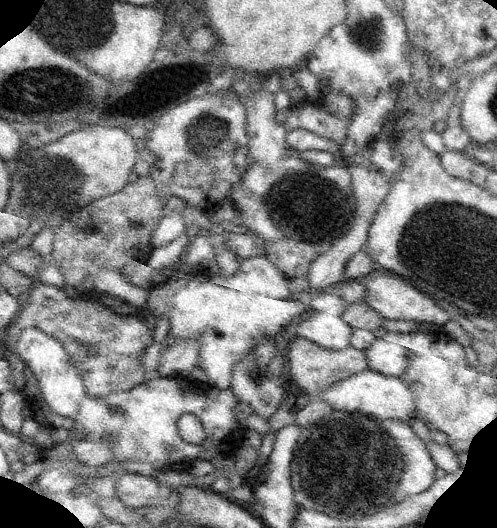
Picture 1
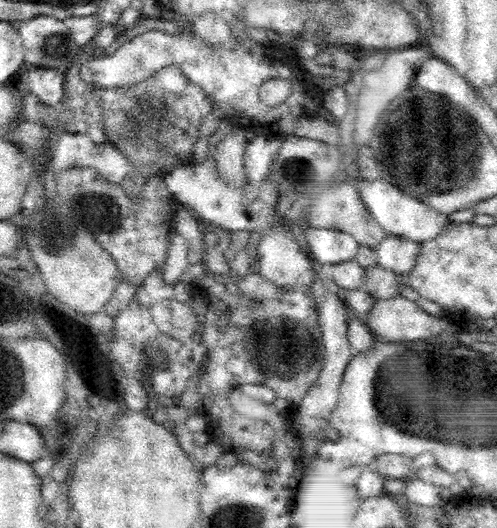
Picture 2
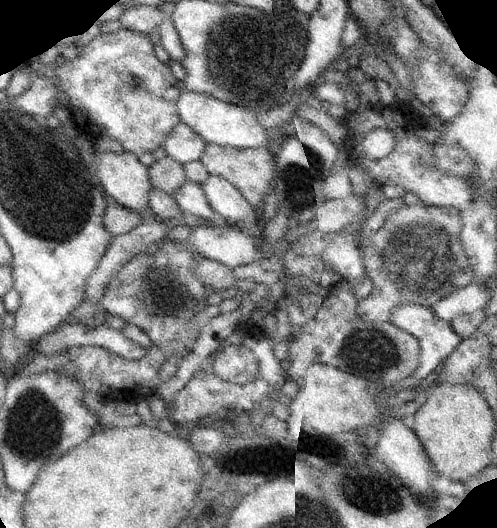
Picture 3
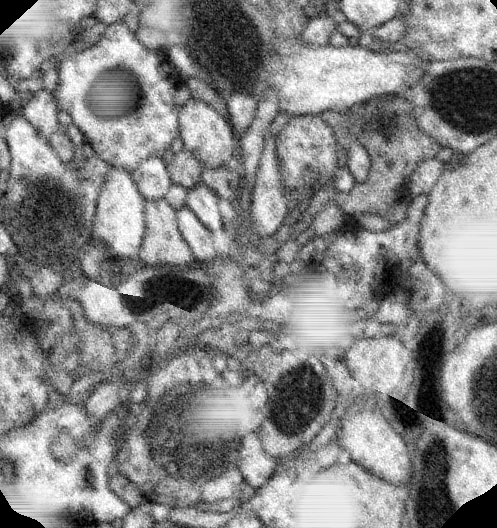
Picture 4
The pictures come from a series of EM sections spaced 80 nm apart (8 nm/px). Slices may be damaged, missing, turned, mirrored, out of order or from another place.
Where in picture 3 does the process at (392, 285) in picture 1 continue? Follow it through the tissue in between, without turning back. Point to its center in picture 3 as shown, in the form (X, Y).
(125, 179)

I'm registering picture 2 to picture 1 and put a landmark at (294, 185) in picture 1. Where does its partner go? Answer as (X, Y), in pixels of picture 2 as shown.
(257, 360)

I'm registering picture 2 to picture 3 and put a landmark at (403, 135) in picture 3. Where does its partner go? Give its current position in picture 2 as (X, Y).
(264, 70)

